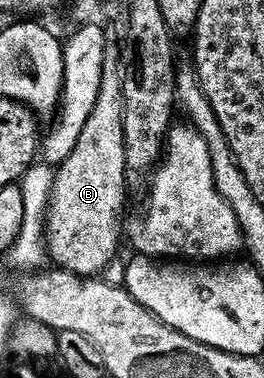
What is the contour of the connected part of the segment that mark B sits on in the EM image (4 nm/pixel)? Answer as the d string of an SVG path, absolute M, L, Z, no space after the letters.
M108 53L102 69L101 88L98 89L97 101L90 110L74 149L59 166L52 177L52 190L48 193L48 209L44 213L44 230L42 242L45 252L61 270L87 275L99 274L113 257L116 251L116 210L124 203L124 106L120 92L122 68L119 58Z

